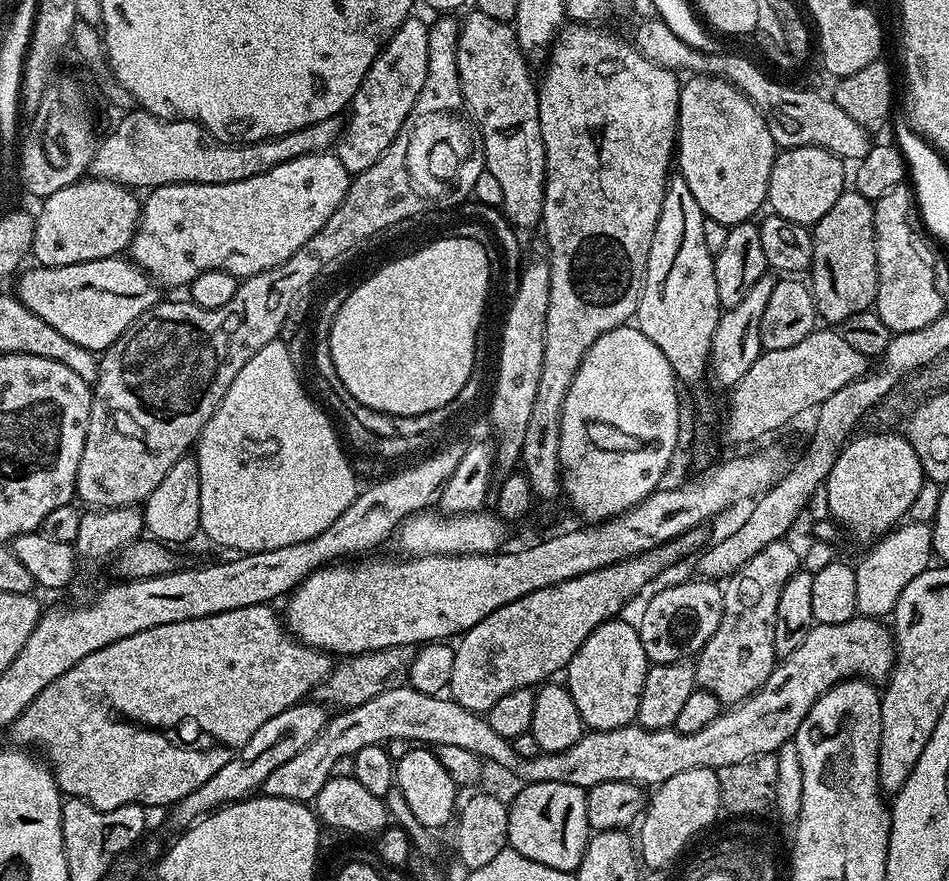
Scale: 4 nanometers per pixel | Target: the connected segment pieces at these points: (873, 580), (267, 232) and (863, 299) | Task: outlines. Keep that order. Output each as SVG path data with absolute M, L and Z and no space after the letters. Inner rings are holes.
M912 521L901 523L881 537L868 551L870 552L862 562L855 567L858 599L856 609L869 618L884 618L884 615L891 615L895 611L905 586L931 565L932 527Z
M326 151L303 156L302 158L294 158L290 162L282 162L268 172L258 174L254 178L246 178L229 184L167 184L161 188L151 189L147 193L148 200L146 196L143 201L140 224L136 227L135 236L132 237L130 245L131 259L160 286L163 286L163 284L188 286L204 272L228 272L237 278L247 278L259 272L265 272L282 262L286 262L303 244L310 242L310 238L314 238L314 234L318 234L318 230L322 230L322 226L326 226L330 214L334 214L334 210L338 210L338 206L346 198L349 183L350 174L346 170L346 166L342 166L342 162L335 154Z
M846 190L810 228L812 234L812 266L810 287L821 321L843 325L850 314L867 312L876 303L878 290L878 254L874 230L874 204L861 192Z

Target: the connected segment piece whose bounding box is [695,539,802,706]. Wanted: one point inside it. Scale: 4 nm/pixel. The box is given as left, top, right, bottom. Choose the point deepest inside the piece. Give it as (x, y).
(740, 656)

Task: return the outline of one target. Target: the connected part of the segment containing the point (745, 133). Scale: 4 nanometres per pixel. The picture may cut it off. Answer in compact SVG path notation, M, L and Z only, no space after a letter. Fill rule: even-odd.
M696 74L683 81L678 121L678 172L683 176L686 186L690 186L690 194L698 198L698 206L707 219L729 226L751 221L752 215L760 207L765 207L768 179L777 155L778 149L764 115L731 82L723 80L721 76L707 74Z

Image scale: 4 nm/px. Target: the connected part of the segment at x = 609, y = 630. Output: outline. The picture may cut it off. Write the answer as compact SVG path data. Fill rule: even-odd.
M613 618L597 626L590 638L582 642L566 669L566 687L585 725L598 732L629 727L636 719L649 667L650 661L646 650L642 650L635 623Z

